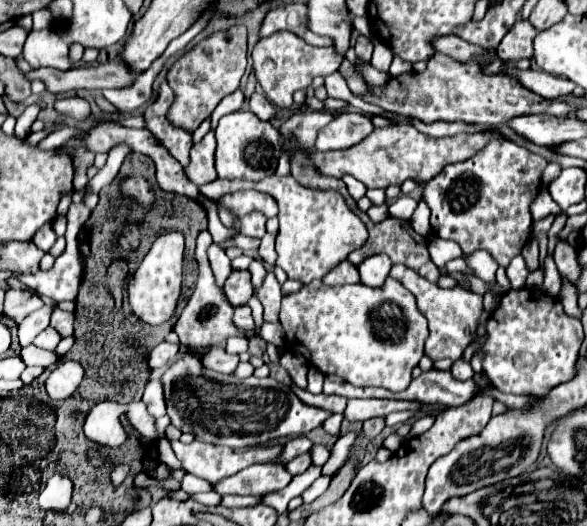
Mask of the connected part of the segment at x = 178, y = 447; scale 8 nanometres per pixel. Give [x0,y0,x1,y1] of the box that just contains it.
[172,441,284,483]

